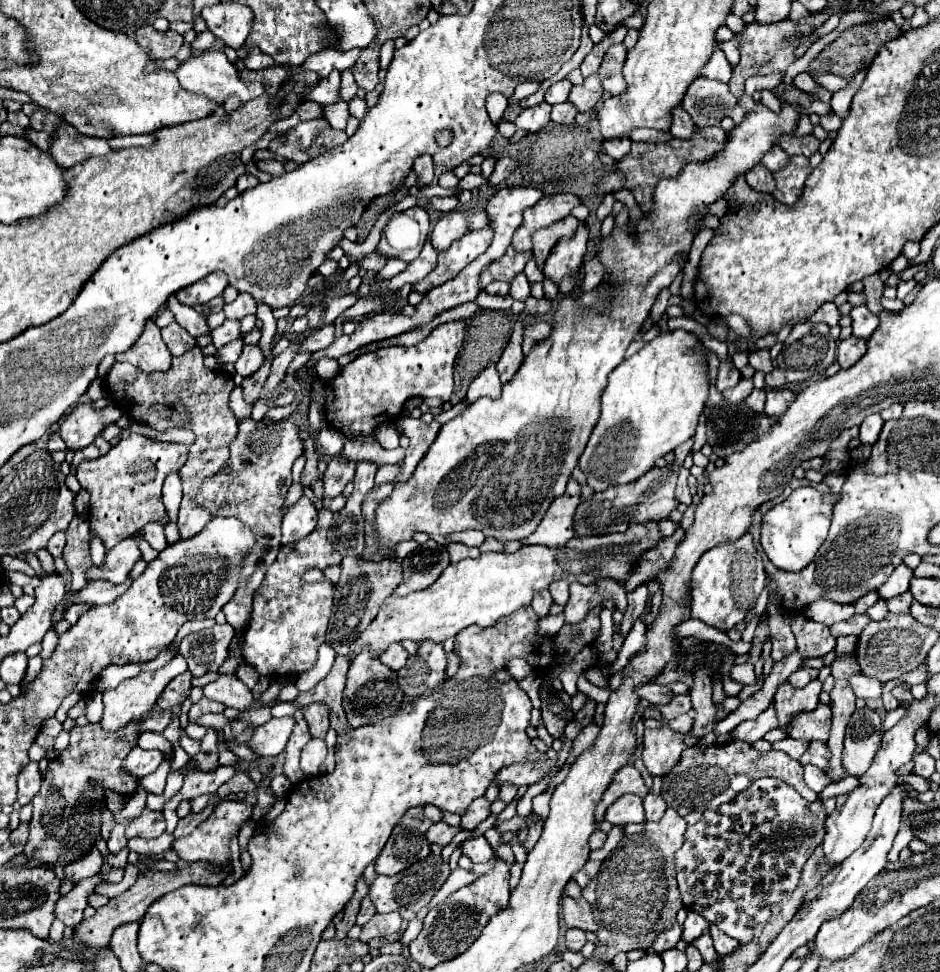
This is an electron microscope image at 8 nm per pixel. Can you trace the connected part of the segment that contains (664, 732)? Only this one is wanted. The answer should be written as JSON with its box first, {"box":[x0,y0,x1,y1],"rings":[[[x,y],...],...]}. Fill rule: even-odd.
{"box":[642,725,698,777],"rings":[[[668,725],[646,729],[642,741],[644,765],[654,777],[662,777],[680,761],[680,753],[698,741],[698,737],[690,733],[676,733]]]}

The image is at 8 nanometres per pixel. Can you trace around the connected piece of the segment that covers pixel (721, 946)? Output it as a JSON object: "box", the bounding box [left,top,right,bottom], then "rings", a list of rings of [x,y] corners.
{"box":[710,925,740,955],"rings":[[[716,925],[710,927],[710,935],[714,939],[714,949],[718,951],[718,955],[728,955],[728,953],[732,953],[740,945],[740,943],[736,943],[736,939],[724,935]]]}

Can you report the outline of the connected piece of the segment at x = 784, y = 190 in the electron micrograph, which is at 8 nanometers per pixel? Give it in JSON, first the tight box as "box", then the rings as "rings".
{"box":[772,157,812,205],"rings":[[[790,157],[788,167],[774,173],[776,191],[772,195],[780,203],[794,205],[800,199],[800,195],[804,191],[804,181],[810,173],[812,173],[812,167],[806,157]]]}

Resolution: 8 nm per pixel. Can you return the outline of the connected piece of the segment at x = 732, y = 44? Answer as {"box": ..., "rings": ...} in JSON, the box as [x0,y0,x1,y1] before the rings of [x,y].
{"box":[716,35,740,67],"rings":[[[735,35],[734,39],[730,39],[730,41],[726,41],[726,43],[716,43],[716,47],[718,47],[720,51],[724,51],[724,55],[726,55],[726,59],[730,61],[732,67],[736,67],[740,61],[738,43],[739,35]]]}

